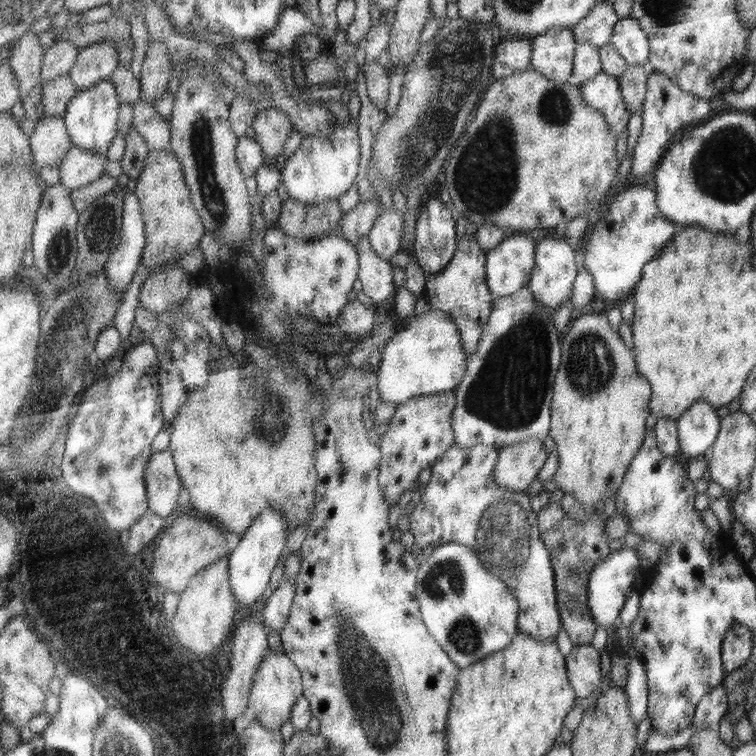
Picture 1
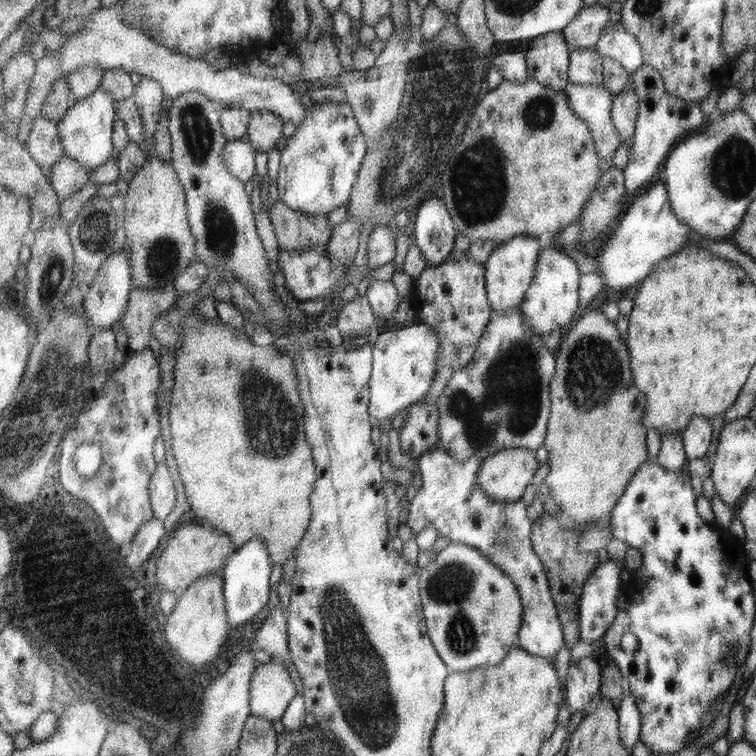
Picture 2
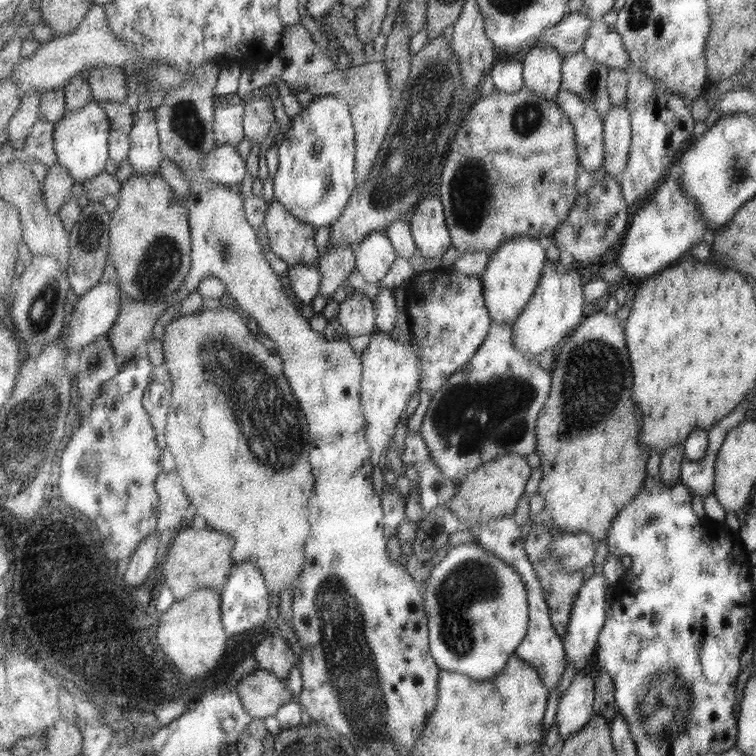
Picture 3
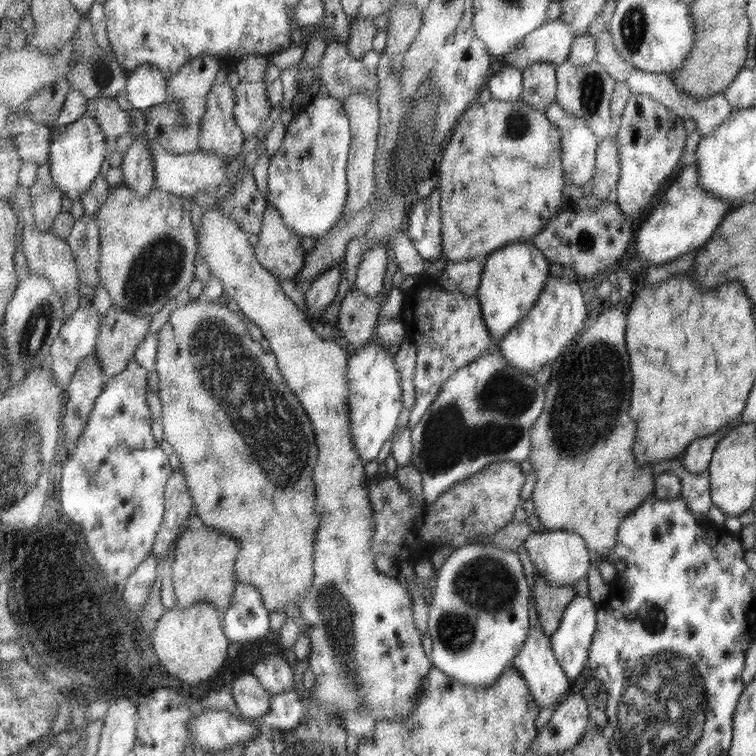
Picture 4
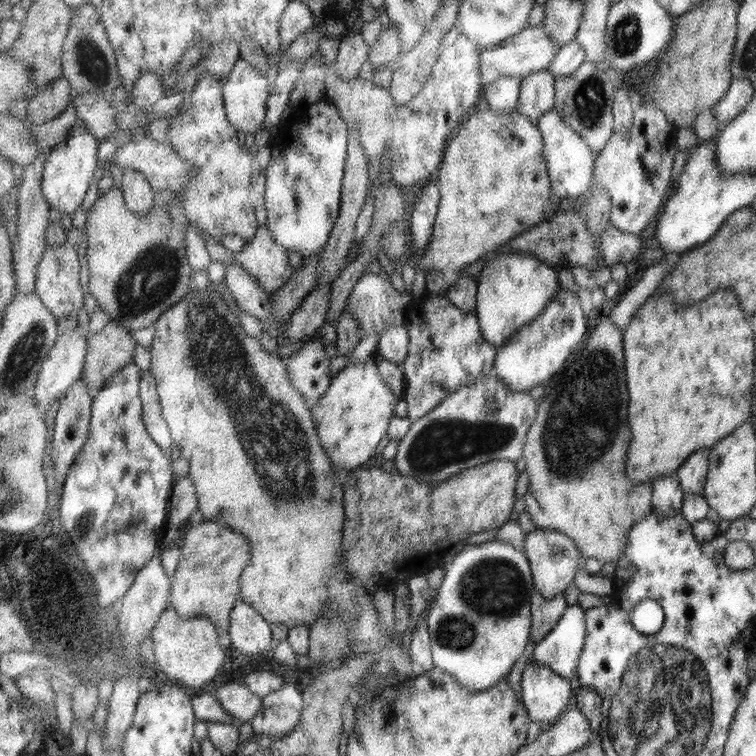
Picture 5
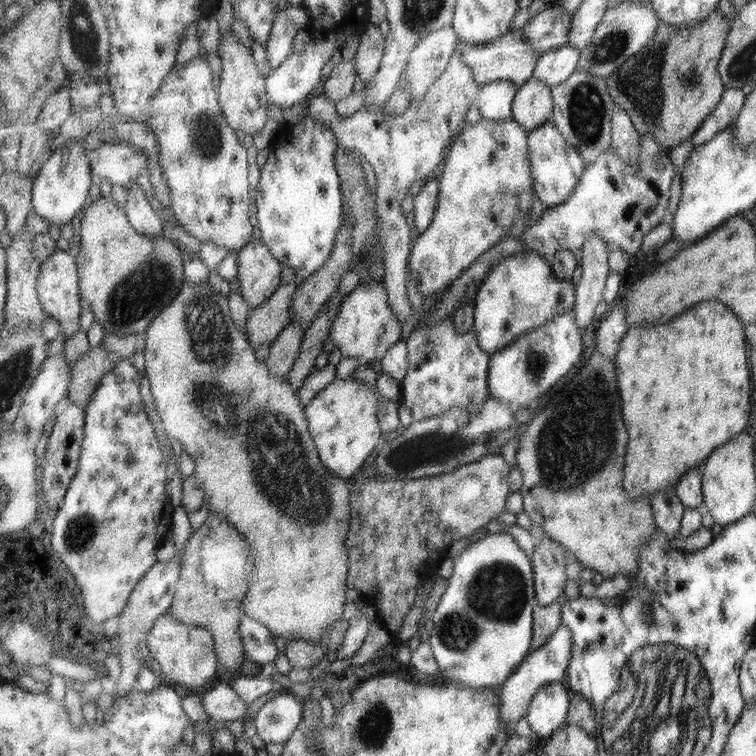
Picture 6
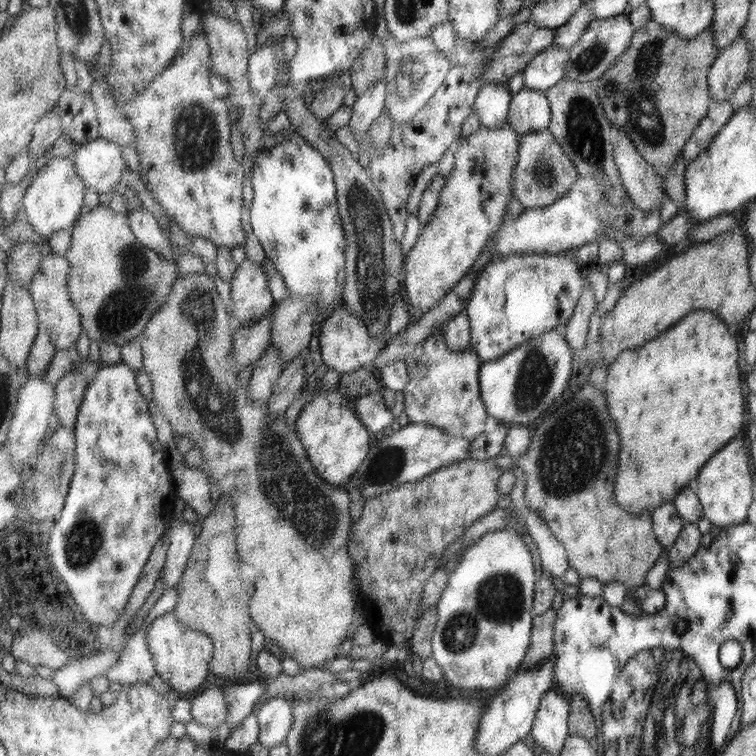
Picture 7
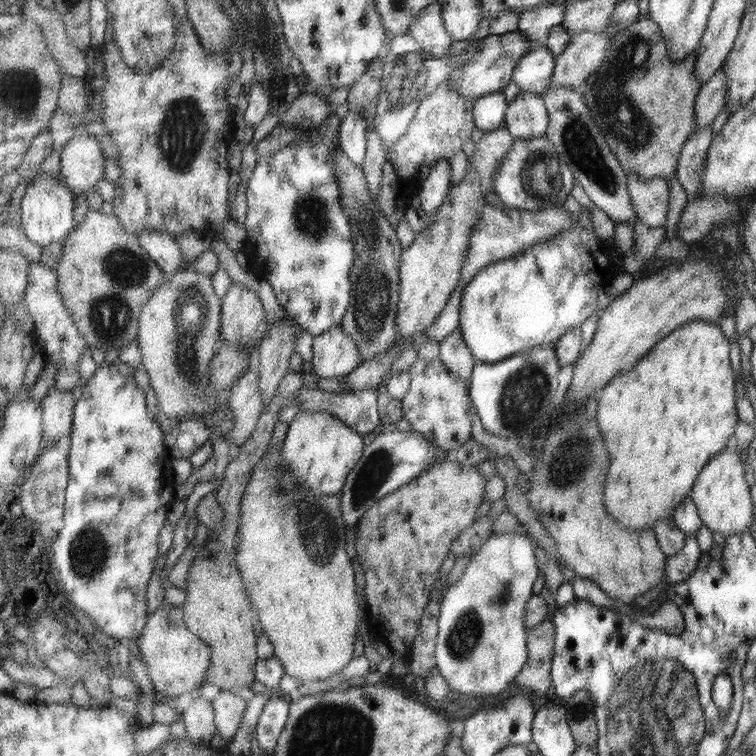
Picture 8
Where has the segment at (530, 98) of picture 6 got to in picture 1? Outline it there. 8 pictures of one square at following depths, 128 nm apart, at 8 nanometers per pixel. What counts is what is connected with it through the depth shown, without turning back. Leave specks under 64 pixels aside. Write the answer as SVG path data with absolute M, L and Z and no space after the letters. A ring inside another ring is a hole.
M558 26L532 38L532 66L559 84L574 79L574 56L578 46L574 31Z

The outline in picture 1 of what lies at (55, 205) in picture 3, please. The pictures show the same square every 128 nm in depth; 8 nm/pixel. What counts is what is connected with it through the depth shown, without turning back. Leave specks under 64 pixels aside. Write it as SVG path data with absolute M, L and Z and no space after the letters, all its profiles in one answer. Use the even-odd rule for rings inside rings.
M74 146L59 166L59 182L71 191L90 185L105 175L107 161L103 152L95 154L90 150Z

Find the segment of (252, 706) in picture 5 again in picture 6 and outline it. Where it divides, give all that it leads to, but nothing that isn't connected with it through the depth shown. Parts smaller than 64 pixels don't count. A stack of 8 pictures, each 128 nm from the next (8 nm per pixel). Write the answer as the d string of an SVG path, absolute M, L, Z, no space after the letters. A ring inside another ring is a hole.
M219 684L202 695L202 703L208 718L213 720L242 720L247 716L247 704L238 691L229 684Z

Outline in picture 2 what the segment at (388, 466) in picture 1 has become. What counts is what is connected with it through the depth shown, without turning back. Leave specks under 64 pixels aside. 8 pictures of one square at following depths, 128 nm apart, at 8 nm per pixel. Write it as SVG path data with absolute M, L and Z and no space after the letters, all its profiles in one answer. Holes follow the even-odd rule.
M419 402L407 410L407 419L399 430L399 445L415 461L433 447L440 447L438 412L437 402Z

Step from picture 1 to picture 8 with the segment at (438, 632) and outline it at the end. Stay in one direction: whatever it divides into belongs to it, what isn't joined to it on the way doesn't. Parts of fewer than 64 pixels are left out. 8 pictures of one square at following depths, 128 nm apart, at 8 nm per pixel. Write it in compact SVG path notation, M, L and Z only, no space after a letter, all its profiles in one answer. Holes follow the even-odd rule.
M492 534L465 574L442 595L437 667L450 688L466 696L493 696L509 688L528 661L526 612L539 578L535 540L522 534Z

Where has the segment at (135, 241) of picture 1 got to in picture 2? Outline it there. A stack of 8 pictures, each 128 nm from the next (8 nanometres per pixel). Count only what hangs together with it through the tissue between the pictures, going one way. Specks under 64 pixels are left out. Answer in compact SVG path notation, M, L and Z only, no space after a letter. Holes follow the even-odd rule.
M124 242L118 254L111 254L101 267L99 275L91 282L89 292L83 298L83 307L91 325L97 330L112 329L116 322L122 321L129 306L130 295L135 288L131 275L131 259L127 253L127 242Z

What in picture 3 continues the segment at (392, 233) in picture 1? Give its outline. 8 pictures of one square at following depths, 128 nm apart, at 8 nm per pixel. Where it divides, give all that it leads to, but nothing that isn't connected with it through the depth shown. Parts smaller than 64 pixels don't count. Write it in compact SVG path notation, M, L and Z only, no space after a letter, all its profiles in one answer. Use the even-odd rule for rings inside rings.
M386 231L368 234L356 249L356 268L368 284L379 285L398 258Z

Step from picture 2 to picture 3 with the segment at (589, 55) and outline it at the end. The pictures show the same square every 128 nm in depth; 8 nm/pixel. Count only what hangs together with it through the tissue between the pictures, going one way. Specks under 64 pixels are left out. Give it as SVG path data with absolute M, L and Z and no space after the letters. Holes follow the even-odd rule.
M581 51L565 57L562 69L562 89L581 94L585 102L593 102L598 113L605 119L614 107L608 90L611 68Z

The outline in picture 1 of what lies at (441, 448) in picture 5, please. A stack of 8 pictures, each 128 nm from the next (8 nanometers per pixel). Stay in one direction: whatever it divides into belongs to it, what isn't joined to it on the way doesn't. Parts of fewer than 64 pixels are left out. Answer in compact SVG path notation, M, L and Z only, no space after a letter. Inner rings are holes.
M529 286L524 287L518 293L506 297L496 297L494 299L494 312L491 314L490 321L487 322L486 328L482 334L482 340L479 343L478 349L467 359L467 368L463 382L455 389L457 402L454 410L454 431L455 442L459 446L477 446L485 444L487 446L497 446L500 449L506 446L518 445L520 442L525 442L530 438L538 438L541 442L550 435L552 425L552 405L553 405L553 386L555 386L555 376L557 370L561 366L561 336L564 332L558 332L553 324L553 311L547 309L545 305L539 305L539 301L534 297L534 294L529 289Z

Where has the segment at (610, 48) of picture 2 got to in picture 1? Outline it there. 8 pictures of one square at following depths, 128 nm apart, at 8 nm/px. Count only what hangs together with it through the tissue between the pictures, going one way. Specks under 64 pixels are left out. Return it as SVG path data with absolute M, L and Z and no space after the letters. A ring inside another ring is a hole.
M630 16L619 19L614 28L612 42L629 67L649 63L650 38L638 20Z

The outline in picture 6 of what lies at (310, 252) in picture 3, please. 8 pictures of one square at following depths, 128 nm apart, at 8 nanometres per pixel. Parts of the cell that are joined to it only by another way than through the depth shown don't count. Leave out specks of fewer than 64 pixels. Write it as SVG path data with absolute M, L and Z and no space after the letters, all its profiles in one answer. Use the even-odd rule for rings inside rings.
M261 237L241 251L236 252L238 263L237 279L241 283L240 295L250 309L259 308L271 299L273 294L283 285L281 270L283 264L271 253Z

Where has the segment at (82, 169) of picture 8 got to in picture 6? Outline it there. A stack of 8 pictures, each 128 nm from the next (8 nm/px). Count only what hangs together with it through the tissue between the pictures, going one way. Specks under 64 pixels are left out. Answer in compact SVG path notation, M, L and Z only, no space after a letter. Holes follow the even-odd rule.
M104 142L91 151L90 165L95 180L109 180L113 186L127 188L143 171L147 171L148 156L126 143Z

